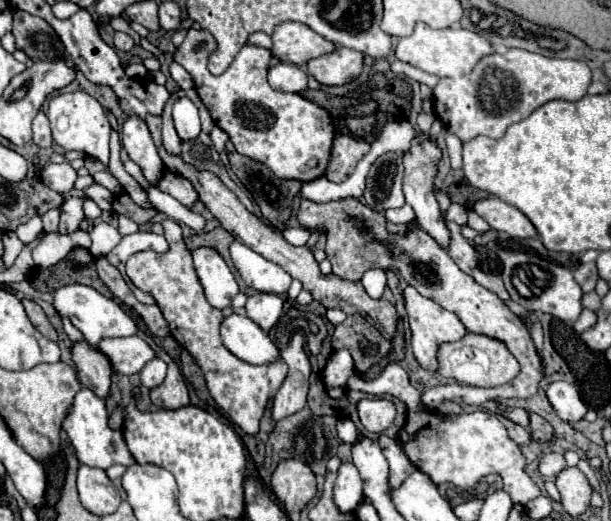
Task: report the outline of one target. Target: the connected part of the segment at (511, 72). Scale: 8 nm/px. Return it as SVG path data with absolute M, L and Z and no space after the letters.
M512 48L506 54L490 54L484 56L476 68L460 78L440 78L434 92L434 112L444 122L444 128L452 134L456 134L462 142L472 140L480 134L488 138L500 138L508 126L520 122L528 114L532 114L536 108L550 100L568 100L576 102L586 96L588 86L592 82L592 72L586 62L582 60L562 60L562 58L546 58L542 54L532 54L526 50Z

